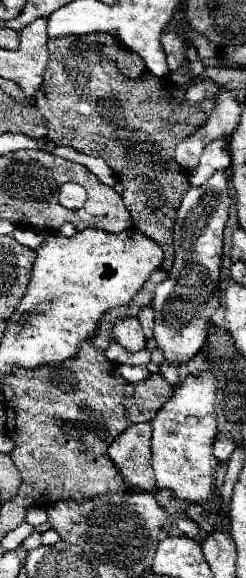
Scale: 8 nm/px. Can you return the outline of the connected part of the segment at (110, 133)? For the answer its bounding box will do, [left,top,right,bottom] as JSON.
[35,36,215,272]

